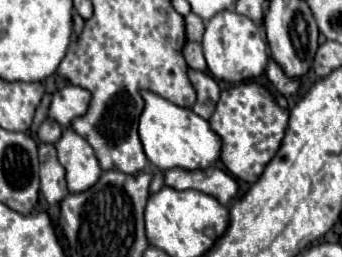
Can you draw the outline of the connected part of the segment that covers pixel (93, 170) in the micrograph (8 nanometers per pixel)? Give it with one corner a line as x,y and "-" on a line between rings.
67,128
61,140
55,144
57,156
67,172
67,188
71,194
89,190
101,176
101,166
93,154
93,148
71,128

